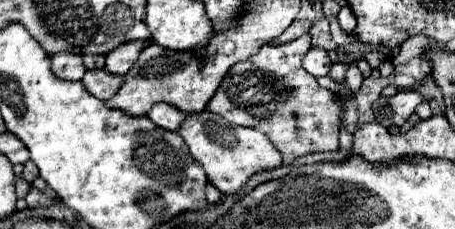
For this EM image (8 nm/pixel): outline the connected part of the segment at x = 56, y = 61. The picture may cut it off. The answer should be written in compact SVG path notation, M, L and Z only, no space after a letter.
M59 53L51 57L51 71L55 71L59 79L67 79L67 81L79 81L79 77L85 75L83 59L81 55L75 53Z

